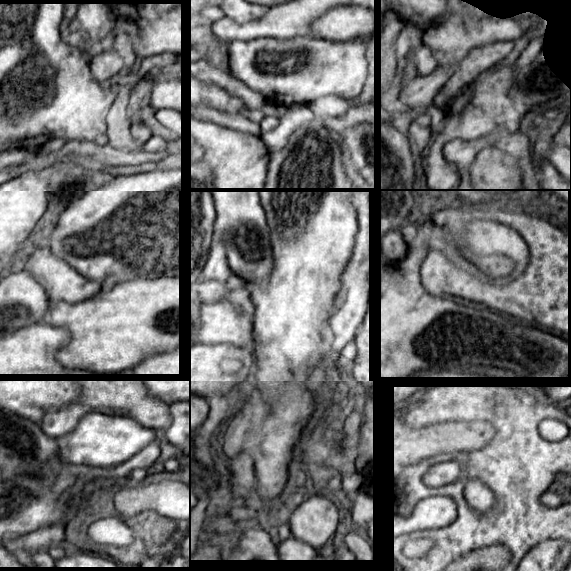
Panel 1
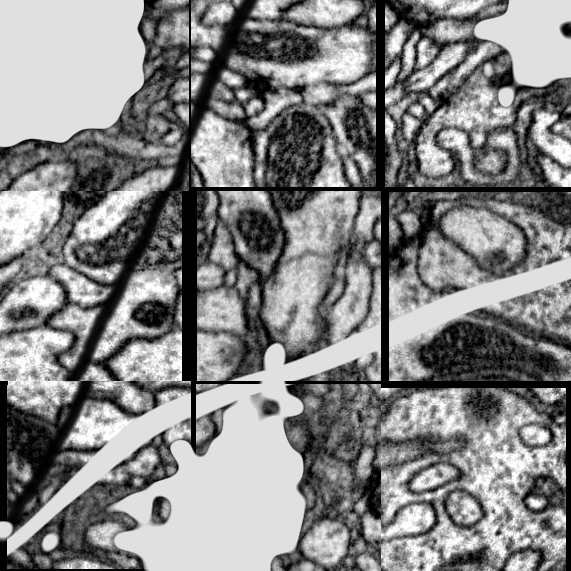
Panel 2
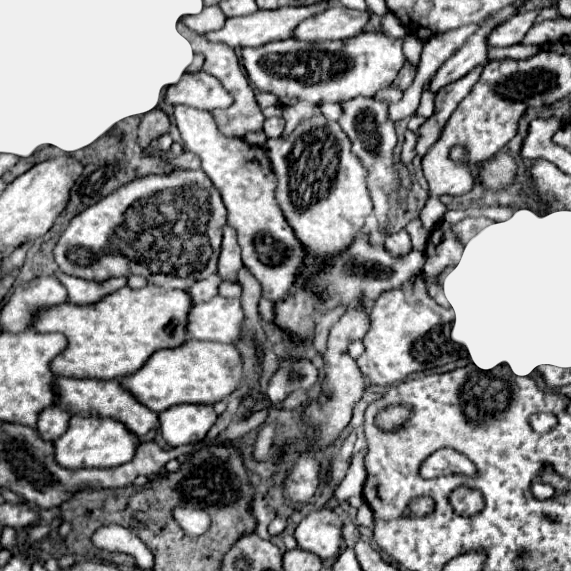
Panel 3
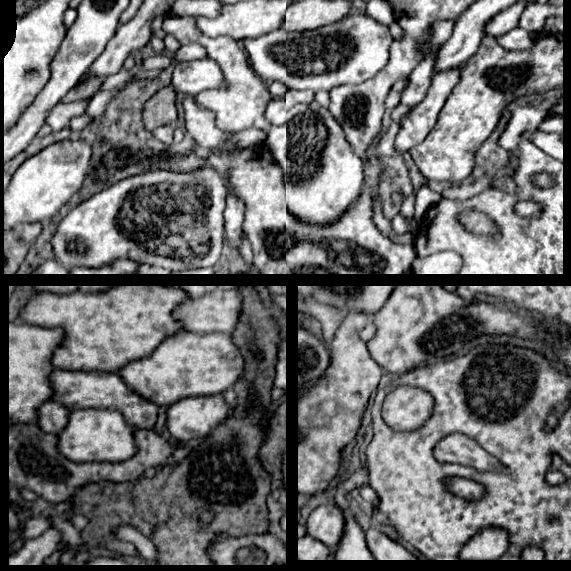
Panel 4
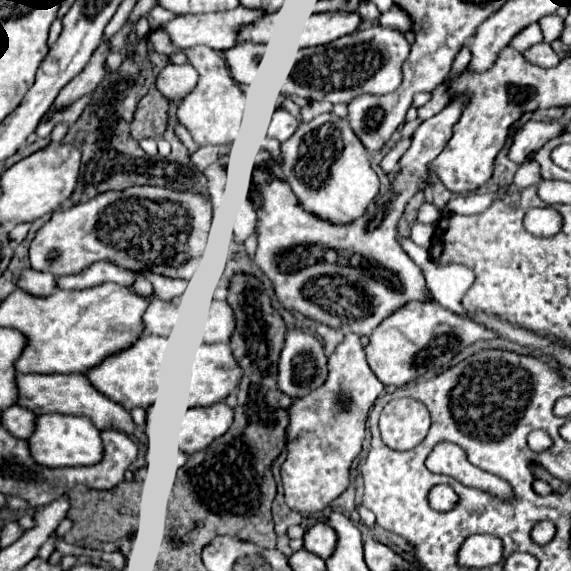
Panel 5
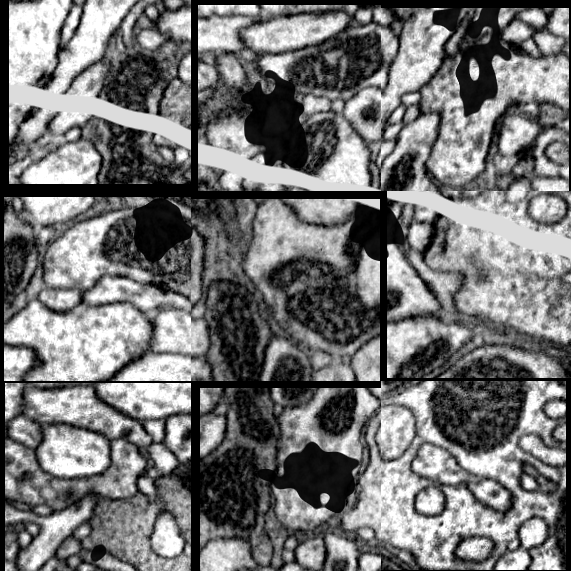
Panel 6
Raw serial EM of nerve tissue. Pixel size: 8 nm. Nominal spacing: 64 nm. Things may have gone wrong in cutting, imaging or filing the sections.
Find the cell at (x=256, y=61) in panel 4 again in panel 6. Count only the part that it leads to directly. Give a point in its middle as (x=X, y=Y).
(x=363, y=57)

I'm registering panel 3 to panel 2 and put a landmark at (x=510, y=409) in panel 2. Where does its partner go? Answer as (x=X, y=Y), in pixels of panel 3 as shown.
(x=514, y=397)

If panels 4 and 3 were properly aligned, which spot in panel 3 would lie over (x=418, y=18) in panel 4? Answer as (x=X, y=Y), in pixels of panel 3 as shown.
(x=427, y=30)

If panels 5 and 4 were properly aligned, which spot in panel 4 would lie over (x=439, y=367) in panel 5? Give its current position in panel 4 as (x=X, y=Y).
(x=443, y=353)

